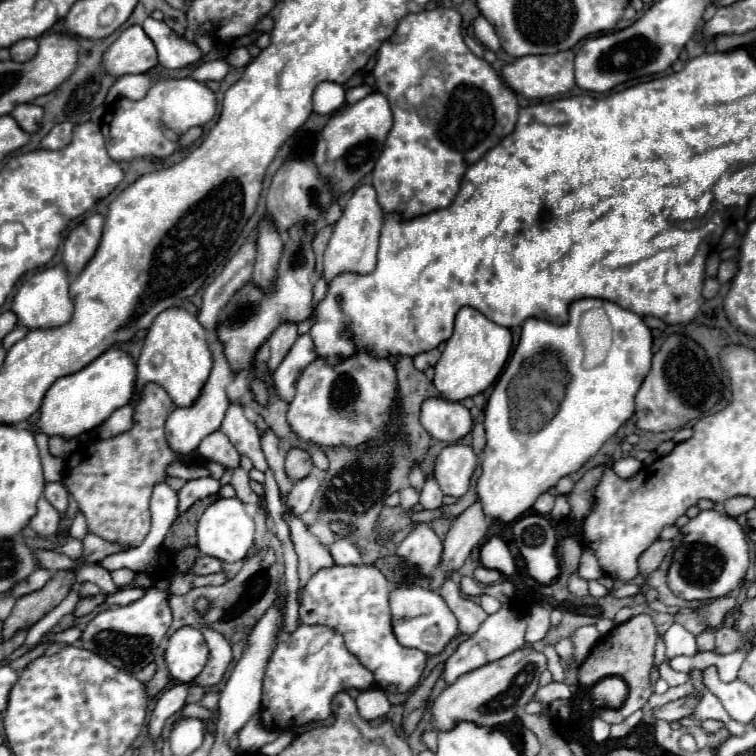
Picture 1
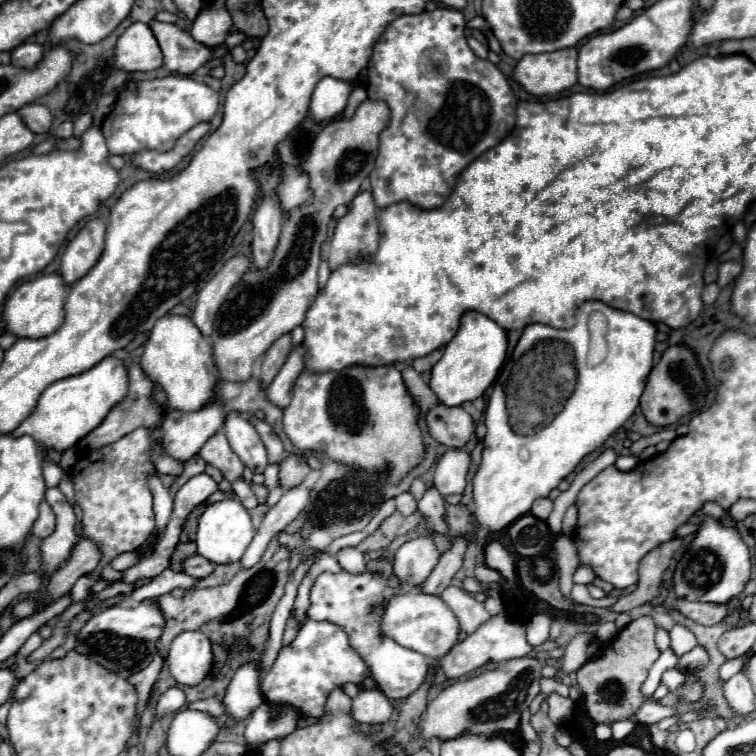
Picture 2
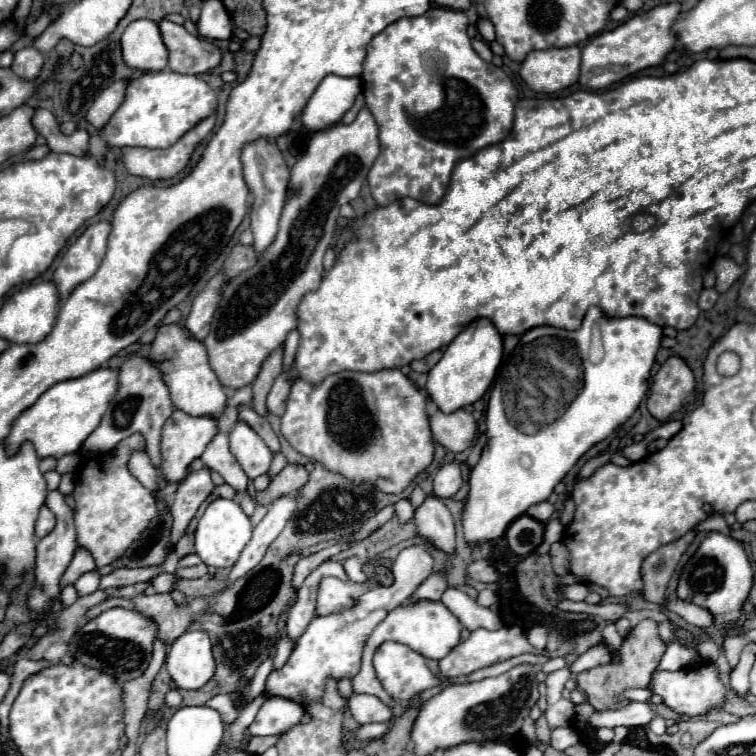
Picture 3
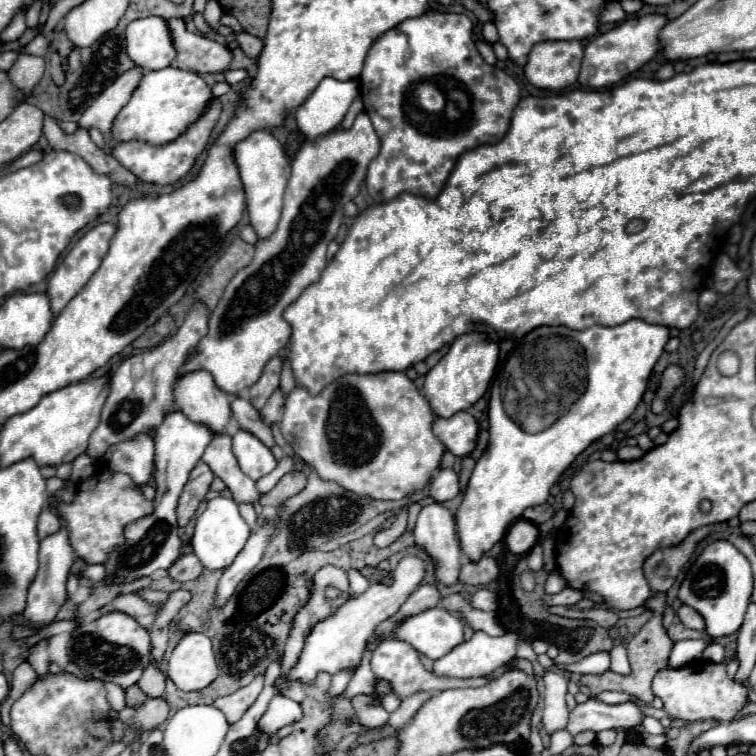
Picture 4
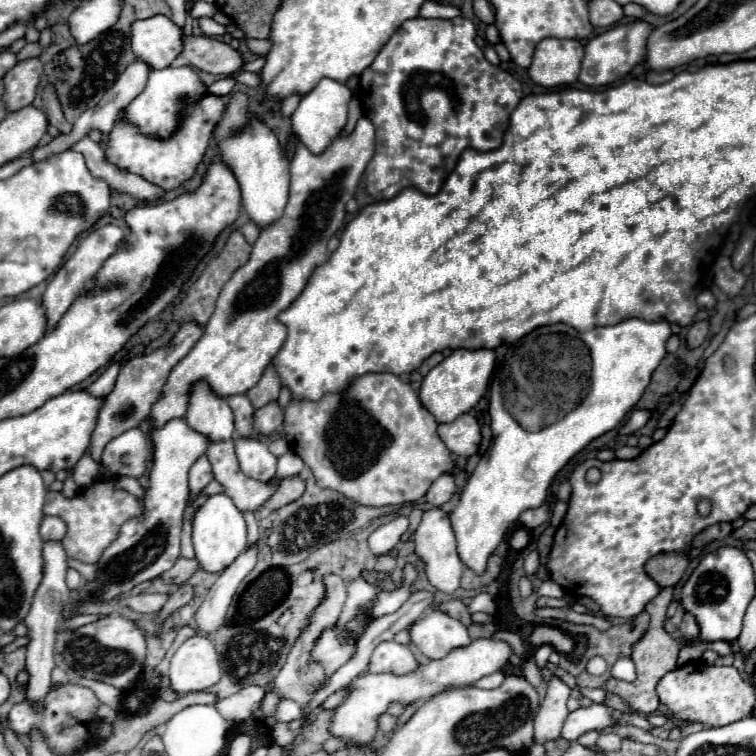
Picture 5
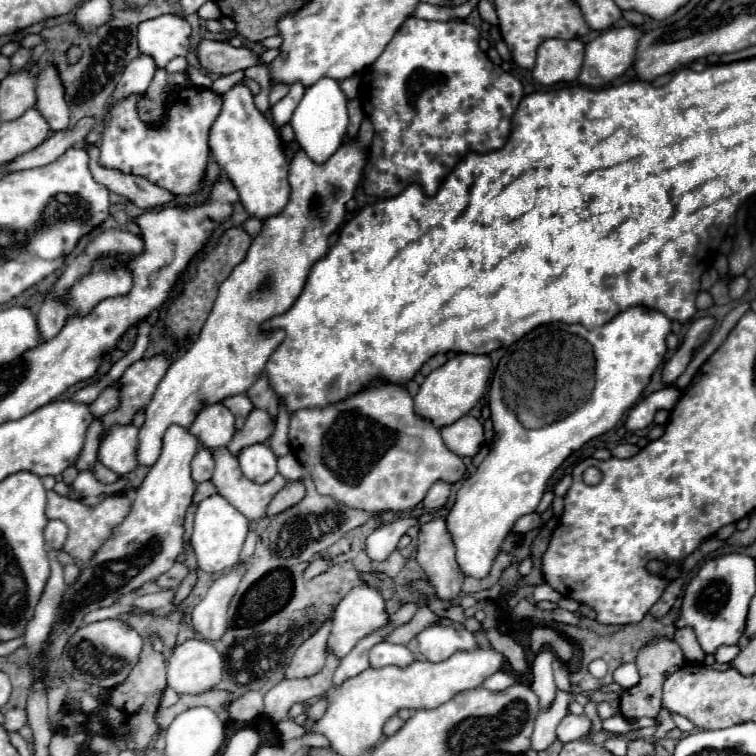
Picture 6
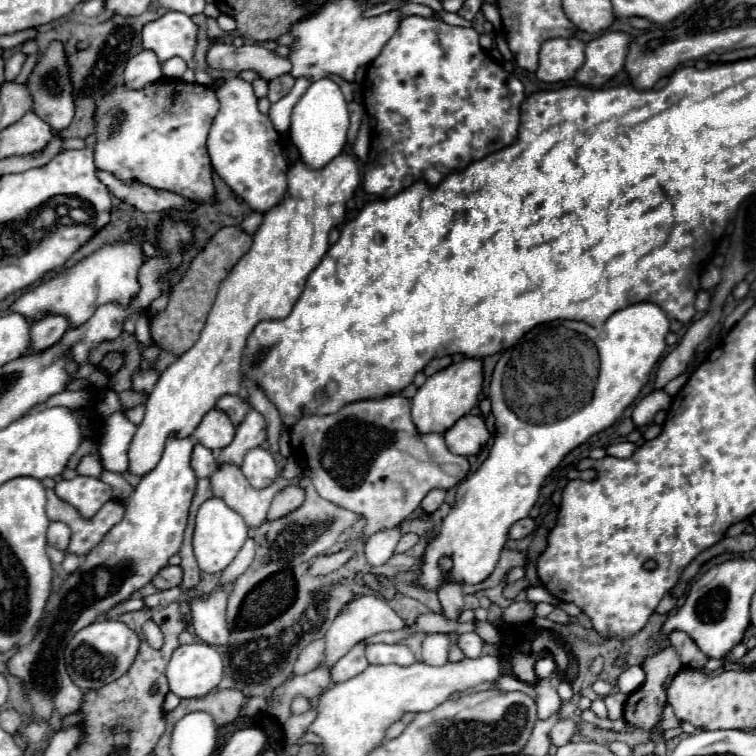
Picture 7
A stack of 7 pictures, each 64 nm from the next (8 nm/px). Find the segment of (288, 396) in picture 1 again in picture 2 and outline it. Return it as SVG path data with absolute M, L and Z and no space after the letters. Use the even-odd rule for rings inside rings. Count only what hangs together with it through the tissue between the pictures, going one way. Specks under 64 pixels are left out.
M298 344L292 348L288 360L268 386L268 400L280 408L286 408L292 400L292 386L300 372L304 370L304 360L306 360L306 346Z

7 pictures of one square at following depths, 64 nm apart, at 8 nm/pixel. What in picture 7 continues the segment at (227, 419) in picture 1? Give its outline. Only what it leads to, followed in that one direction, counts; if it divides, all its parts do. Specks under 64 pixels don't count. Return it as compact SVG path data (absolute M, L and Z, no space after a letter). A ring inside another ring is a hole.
M252 448L244 456L240 470L254 488L264 488L272 484L272 480L278 476L278 466L274 462L274 456L266 448Z

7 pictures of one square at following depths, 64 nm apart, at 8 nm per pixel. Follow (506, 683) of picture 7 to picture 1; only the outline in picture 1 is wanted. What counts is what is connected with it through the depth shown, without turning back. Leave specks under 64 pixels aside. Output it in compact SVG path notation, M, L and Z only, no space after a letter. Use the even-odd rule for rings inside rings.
M334 564L318 570L304 586L300 600L300 624L322 624L342 632L346 648L374 674L380 688L388 692L408 692L418 684L424 672L426 654L416 648L406 648L396 640L389 596L390 582L376 566Z

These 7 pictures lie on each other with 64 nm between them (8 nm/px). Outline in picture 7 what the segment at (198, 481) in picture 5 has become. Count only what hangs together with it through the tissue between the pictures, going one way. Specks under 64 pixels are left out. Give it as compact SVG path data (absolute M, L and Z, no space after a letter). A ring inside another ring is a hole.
M196 444L192 452L192 470L196 478L210 478L212 472L216 470L216 460L212 450L204 448L202 444Z

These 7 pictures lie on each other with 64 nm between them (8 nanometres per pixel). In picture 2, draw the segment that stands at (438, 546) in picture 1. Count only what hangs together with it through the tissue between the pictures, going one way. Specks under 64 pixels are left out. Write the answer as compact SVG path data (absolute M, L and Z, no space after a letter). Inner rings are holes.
M418 536L402 544L394 558L394 574L400 578L406 592L420 586L434 566L438 564L440 552L430 536Z

